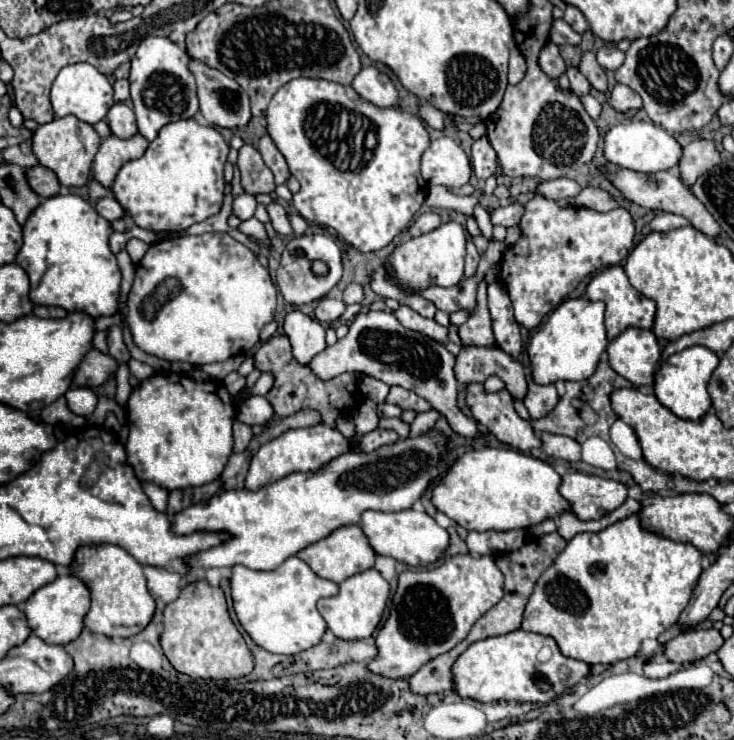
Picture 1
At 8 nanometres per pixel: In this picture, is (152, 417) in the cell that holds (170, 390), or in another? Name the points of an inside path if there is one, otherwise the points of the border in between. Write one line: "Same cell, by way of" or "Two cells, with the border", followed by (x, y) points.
Same cell, by way of (166, 403)

